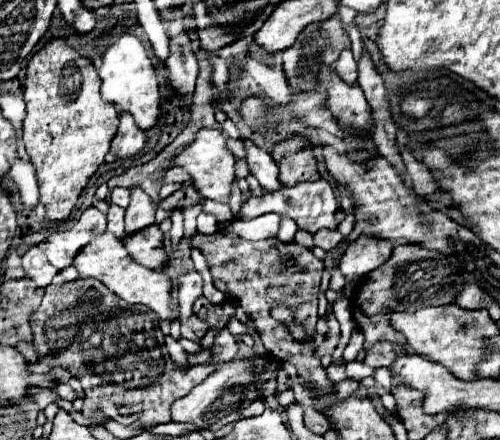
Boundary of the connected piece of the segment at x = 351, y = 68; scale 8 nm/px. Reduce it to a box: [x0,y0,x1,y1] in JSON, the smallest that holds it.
[335,49,357,83]

